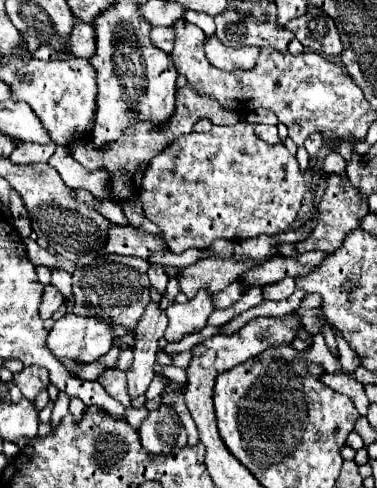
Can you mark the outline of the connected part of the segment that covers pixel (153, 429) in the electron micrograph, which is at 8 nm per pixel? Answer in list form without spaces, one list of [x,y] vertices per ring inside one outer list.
[[[161,404],[159,410],[149,412],[147,420],[139,428],[141,444],[151,456],[163,456],[179,450],[187,444],[187,432],[173,408]]]

